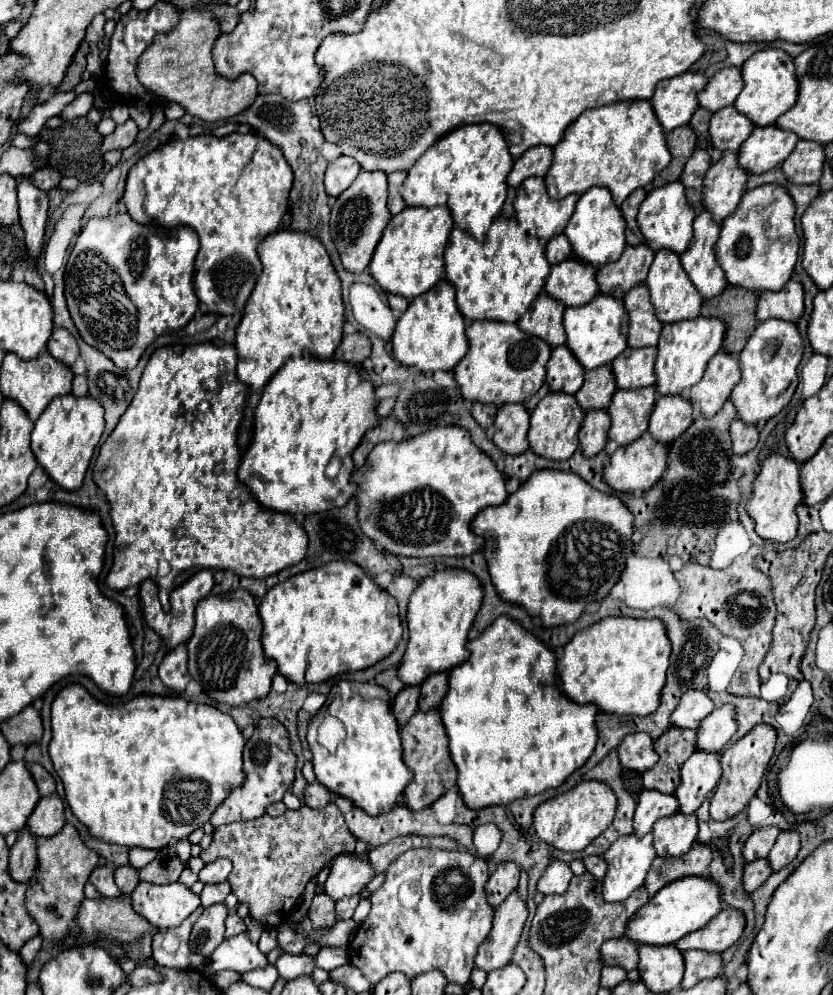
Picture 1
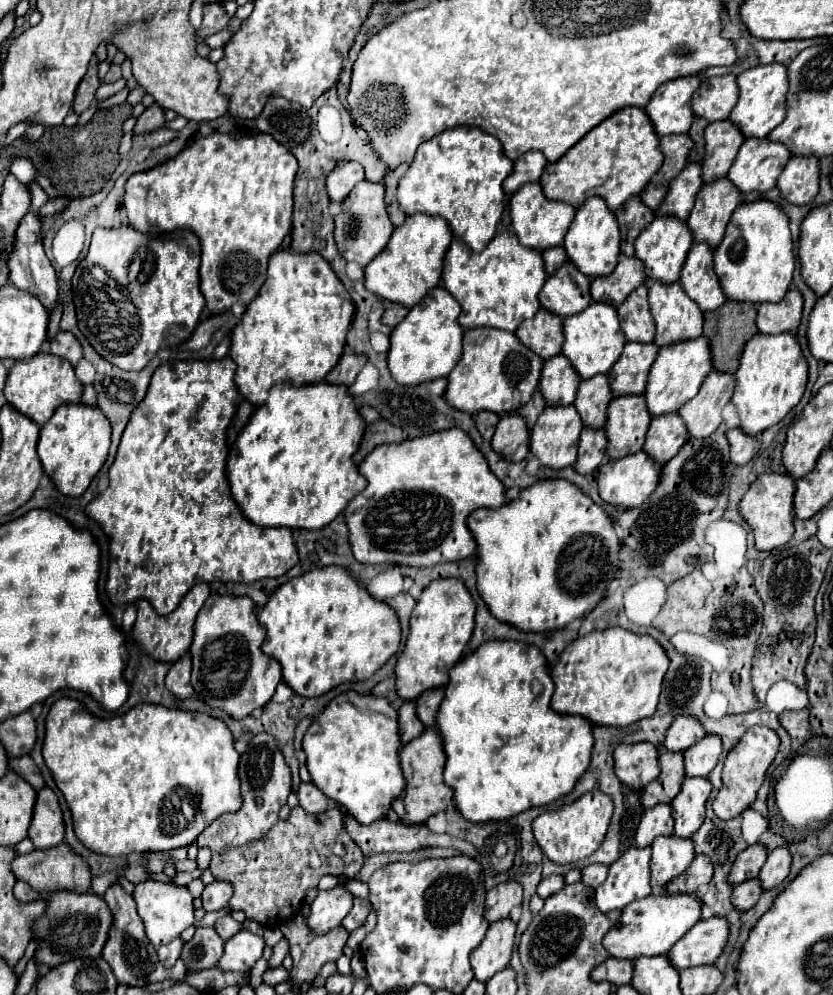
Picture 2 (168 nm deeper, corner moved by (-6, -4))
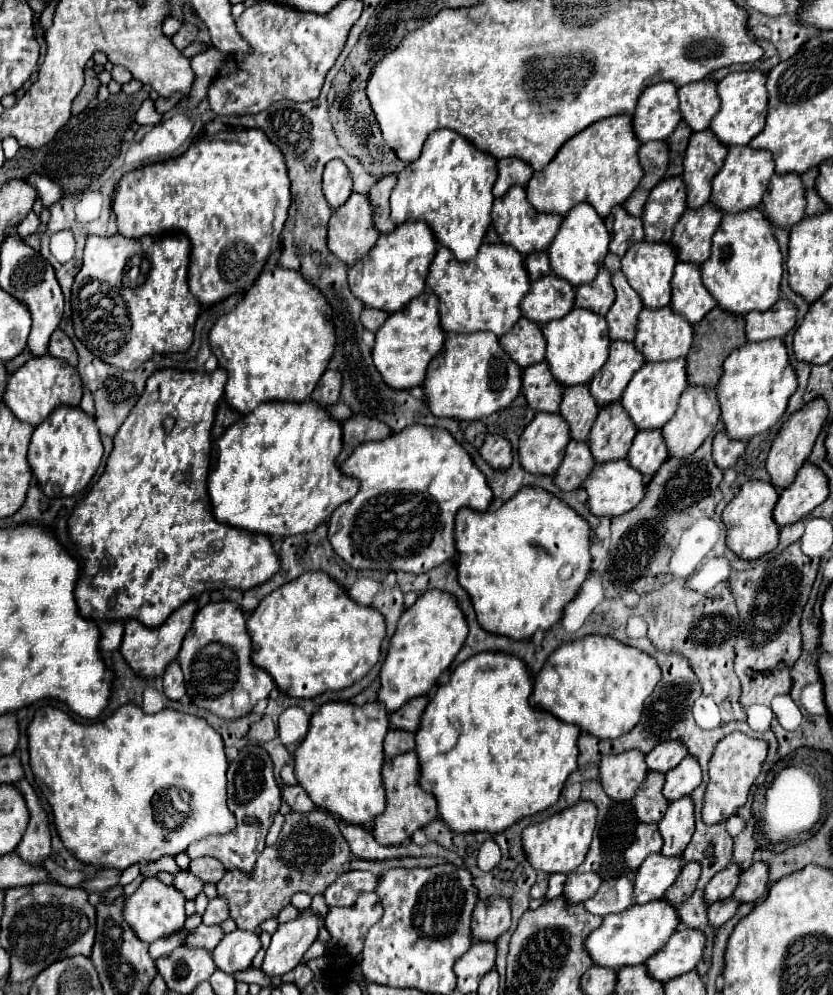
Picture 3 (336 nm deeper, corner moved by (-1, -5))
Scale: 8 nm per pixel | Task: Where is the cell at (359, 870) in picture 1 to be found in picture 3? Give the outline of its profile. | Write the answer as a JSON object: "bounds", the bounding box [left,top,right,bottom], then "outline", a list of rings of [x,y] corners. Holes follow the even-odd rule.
{"bounds":[261,909,325,977],"outline":[[[299,909],[297,919],[281,923],[273,933],[261,969],[269,977],[281,977],[283,973],[297,967],[303,953],[319,937],[321,925],[325,925],[325,917],[311,909]]]}

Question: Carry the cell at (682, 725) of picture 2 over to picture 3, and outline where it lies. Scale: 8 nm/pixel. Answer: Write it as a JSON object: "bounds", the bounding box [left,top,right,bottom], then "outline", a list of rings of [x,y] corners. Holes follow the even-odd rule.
{"bounds":[647,741,687,773],"outline":[[[663,741],[647,755],[647,767],[651,771],[667,773],[687,755],[687,747],[681,741]]]}

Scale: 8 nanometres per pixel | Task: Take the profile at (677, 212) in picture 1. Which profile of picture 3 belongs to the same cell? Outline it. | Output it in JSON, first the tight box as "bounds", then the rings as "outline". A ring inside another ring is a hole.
{"bounds":[621,241,677,309],"outline":[[[641,241],[639,245],[633,245],[625,253],[625,257],[621,259],[621,271],[627,277],[629,285],[641,295],[645,307],[655,309],[671,303],[671,277],[673,277],[675,263],[677,263],[677,253],[669,241],[665,243]]]}

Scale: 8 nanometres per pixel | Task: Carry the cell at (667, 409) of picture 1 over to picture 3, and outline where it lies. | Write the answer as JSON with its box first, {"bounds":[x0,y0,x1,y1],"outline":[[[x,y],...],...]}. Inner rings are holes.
{"bounds":[627,429,669,477],"outline":[[[659,429],[637,431],[633,445],[629,449],[627,461],[641,471],[645,477],[653,477],[663,461],[669,459],[667,445],[663,441],[663,433]]]}

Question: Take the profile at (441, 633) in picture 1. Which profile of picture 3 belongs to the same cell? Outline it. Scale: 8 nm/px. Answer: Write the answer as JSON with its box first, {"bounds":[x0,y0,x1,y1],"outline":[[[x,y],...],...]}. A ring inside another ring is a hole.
{"bounds":[379,589,467,713],"outline":[[[439,589],[421,593],[419,599],[409,609],[405,609],[403,617],[399,619],[397,631],[389,645],[389,653],[381,667],[379,701],[387,707],[387,711],[393,713],[409,699],[427,695],[433,683],[451,665],[463,647],[465,637],[467,621],[459,605],[455,605],[455,597],[451,597],[451,593],[443,593]]]}

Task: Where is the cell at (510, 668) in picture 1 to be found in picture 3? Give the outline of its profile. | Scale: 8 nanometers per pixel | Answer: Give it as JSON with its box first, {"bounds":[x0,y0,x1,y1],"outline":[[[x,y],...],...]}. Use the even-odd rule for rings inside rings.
{"bounds":[415,653,581,833],"outline":[[[479,653],[479,657],[471,657],[471,661],[463,661],[463,665],[459,665],[451,673],[449,681],[445,685],[441,685],[437,689],[435,697],[429,701],[429,705],[423,713],[423,719],[421,719],[421,727],[415,733],[415,739],[417,739],[415,751],[417,751],[417,757],[419,757],[419,765],[421,765],[419,785],[425,791],[429,791],[437,797],[439,813],[441,813],[443,821],[447,821],[447,827],[451,827],[455,833],[467,833],[467,831],[499,833],[499,831],[507,829],[509,825],[513,825],[515,821],[519,821],[521,817],[545,811],[547,807],[557,803],[557,799],[561,795],[561,789],[565,787],[567,777],[577,769],[577,757],[579,757],[577,739],[581,735],[581,729],[577,725],[567,725],[567,723],[559,721],[557,717],[543,711],[541,707],[533,707],[529,703],[531,693],[533,693],[533,675],[517,655],[511,655],[511,653]]]}

